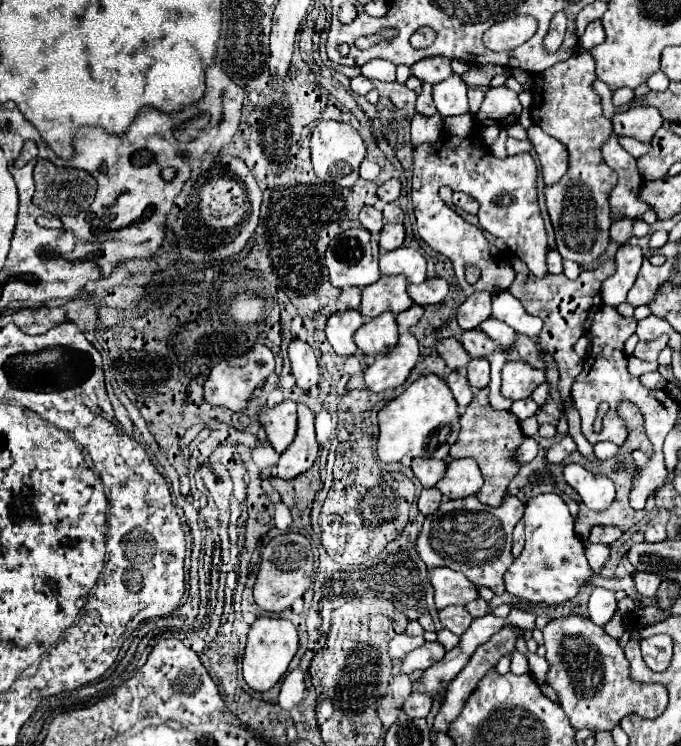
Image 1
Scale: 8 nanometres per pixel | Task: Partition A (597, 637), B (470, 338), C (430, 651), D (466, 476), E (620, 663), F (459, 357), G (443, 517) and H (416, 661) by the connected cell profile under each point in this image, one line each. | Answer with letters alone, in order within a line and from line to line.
A E
B
C H
D
F
G

